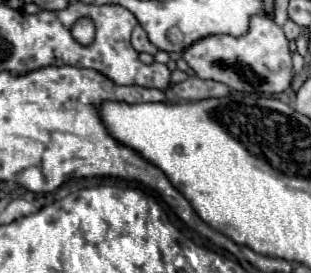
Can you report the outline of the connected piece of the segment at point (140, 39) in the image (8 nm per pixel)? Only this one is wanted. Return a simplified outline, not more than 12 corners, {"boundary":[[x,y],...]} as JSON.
{"boundary":[[140,25],[132,31],[136,51],[156,55],[158,49],[150,43]]}

